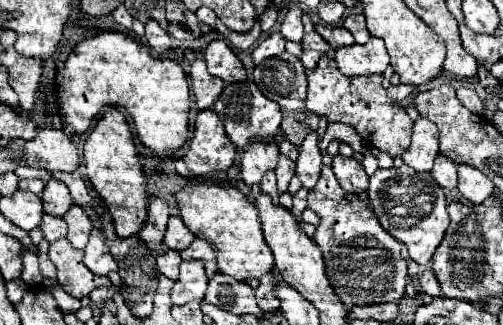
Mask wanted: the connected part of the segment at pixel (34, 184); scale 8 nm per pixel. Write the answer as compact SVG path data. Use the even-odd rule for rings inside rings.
M22 179L18 187L20 187L20 191L30 191L34 195L42 195L44 181L42 179Z

